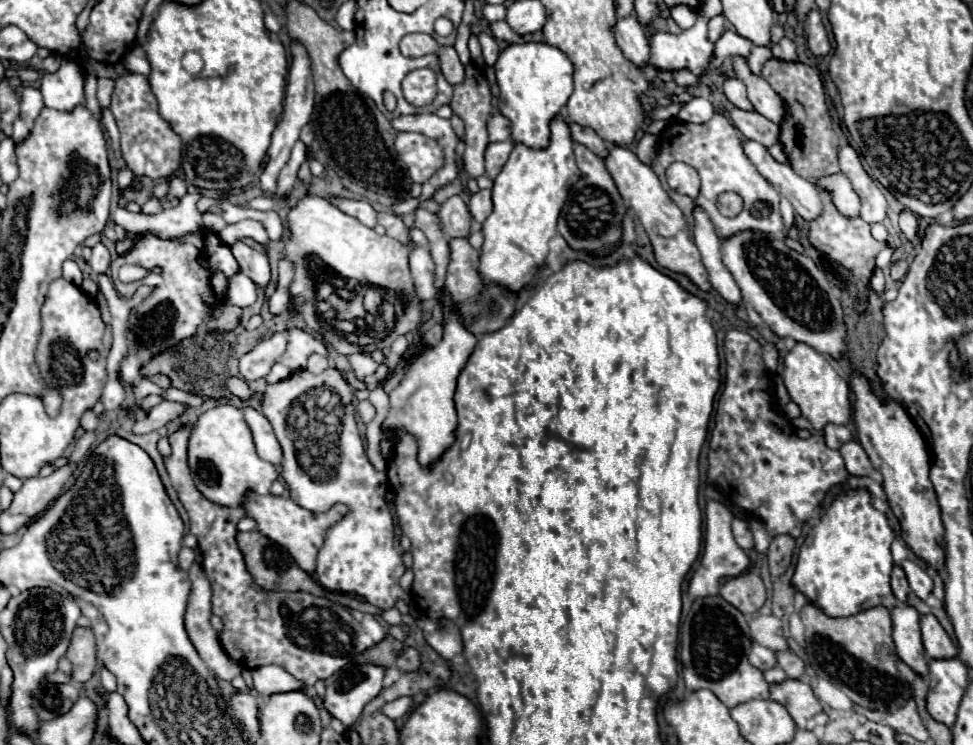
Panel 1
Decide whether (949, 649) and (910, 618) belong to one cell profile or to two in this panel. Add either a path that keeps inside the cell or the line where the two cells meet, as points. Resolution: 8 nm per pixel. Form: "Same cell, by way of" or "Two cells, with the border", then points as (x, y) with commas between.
Two cells, with the border (921, 616), (920, 625), (922, 632), (923, 648), (925, 649), (927, 658), (929, 659)

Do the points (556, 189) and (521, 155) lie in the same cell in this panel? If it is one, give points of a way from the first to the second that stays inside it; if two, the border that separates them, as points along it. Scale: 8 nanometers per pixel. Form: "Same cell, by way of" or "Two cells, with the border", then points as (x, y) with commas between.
Same cell, by way of (539, 172)

